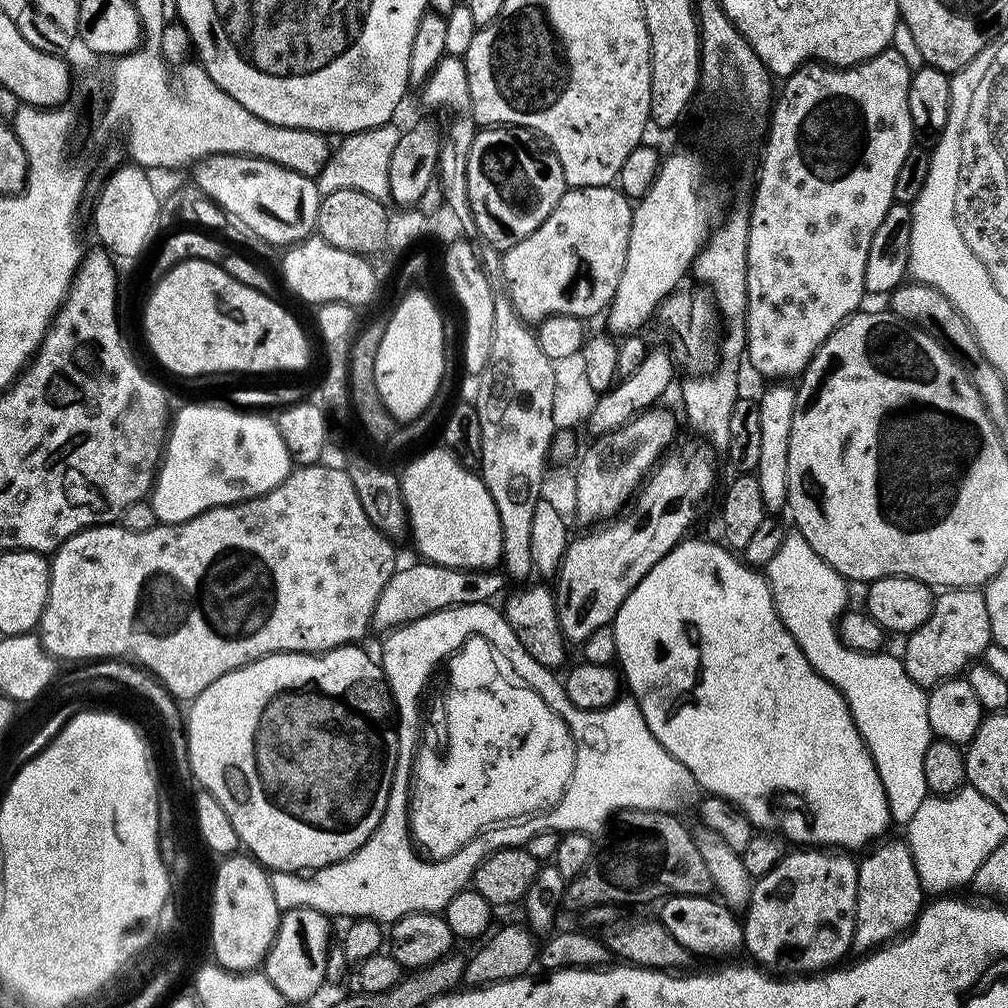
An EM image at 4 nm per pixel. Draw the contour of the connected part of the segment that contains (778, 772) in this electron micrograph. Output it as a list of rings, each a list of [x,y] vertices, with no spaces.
[[[685,538],[674,545],[670,554],[666,554],[666,558],[662,558],[648,571],[646,578],[642,578],[642,582],[634,586],[626,602],[622,602],[615,620],[610,625],[614,630],[616,660],[623,683],[627,691],[628,688],[632,691],[629,692],[631,699],[635,700],[642,710],[642,718],[646,718],[650,734],[658,738],[660,745],[679,764],[684,764],[686,770],[690,770],[697,785],[701,789],[705,788],[703,791],[707,795],[717,796],[740,807],[753,829],[775,834],[792,846],[867,849],[887,833],[884,831],[890,828],[892,815],[888,809],[886,790],[882,790],[882,778],[878,778],[878,770],[867,746],[864,745],[864,739],[854,726],[854,718],[842,694],[833,684],[826,682],[826,678],[822,678],[822,674],[818,674],[814,666],[810,666],[810,662],[806,662],[806,654],[802,654],[798,642],[794,642],[794,638],[778,618],[767,579],[757,569],[745,564],[733,549],[723,543],[692,539]]]

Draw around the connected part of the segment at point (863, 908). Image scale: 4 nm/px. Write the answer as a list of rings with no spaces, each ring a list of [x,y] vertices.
[[[881,839],[859,857],[858,890],[856,891],[856,921],[853,949],[867,954],[889,940],[897,939],[912,927],[926,903],[926,891],[921,886],[911,852],[903,839]]]

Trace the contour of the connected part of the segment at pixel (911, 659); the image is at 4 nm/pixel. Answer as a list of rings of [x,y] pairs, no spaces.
[[[950,588],[932,601],[932,613],[918,630],[907,633],[902,651],[904,669],[919,688],[931,690],[936,684],[959,677],[973,662],[979,661],[993,643],[990,614],[980,588]]]

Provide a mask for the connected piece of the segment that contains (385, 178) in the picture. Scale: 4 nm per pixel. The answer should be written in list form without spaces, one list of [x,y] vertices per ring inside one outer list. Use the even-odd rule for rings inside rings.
[[[389,122],[378,127],[368,128],[364,132],[353,132],[345,135],[342,144],[333,149],[323,170],[316,177],[316,189],[321,197],[329,196],[337,190],[356,189],[369,194],[381,202],[389,199],[390,157],[401,136],[401,129]]]

